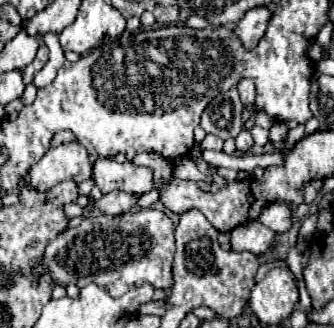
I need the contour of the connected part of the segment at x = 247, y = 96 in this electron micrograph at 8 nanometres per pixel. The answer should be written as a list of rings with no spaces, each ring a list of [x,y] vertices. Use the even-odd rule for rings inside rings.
[[[242,79],[238,83],[238,93],[240,93],[240,99],[242,103],[252,109],[254,107],[254,81],[252,79]]]

